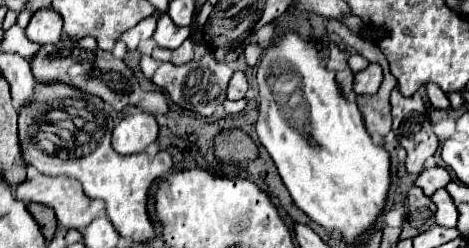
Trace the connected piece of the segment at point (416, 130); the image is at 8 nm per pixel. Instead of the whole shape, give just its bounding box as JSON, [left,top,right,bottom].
[391,89,439,175]

